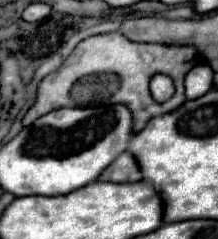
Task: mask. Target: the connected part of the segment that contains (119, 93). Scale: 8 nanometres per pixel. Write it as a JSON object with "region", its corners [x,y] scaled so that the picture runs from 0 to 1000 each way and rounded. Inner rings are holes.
{"region":[[[546,126],[500,142],[408,151],[353,184],[317,243],[243,310],[206,318],[179,351],[170,418],[106,494],[106,527],[151,519],[170,494],[206,485],[234,460],[298,444],[417,444],[436,418],[500,435],[573,435],[610,477],[610,544],[647,552],[693,494],[794,469],[849,427],[839,335],[858,301],[922,259],[922,218],[894,192],[757,192],[757,184],[638,184],[601,176]],[[711,310],[766,310],[803,343],[803,393],[775,427],[720,435],[683,385],[683,335]]]}

